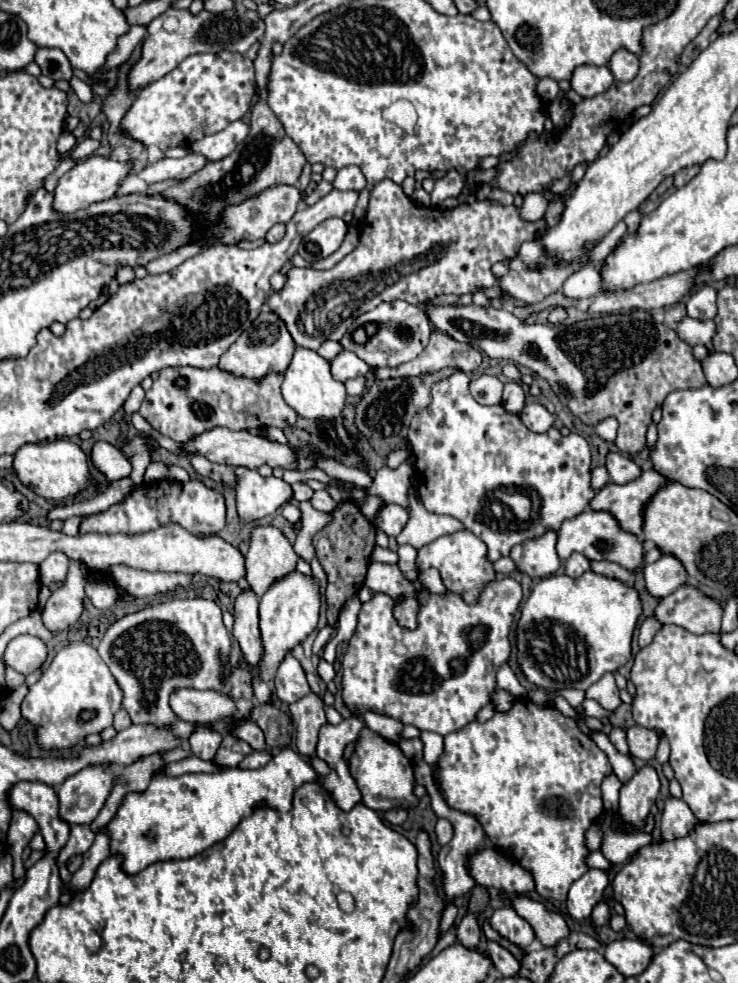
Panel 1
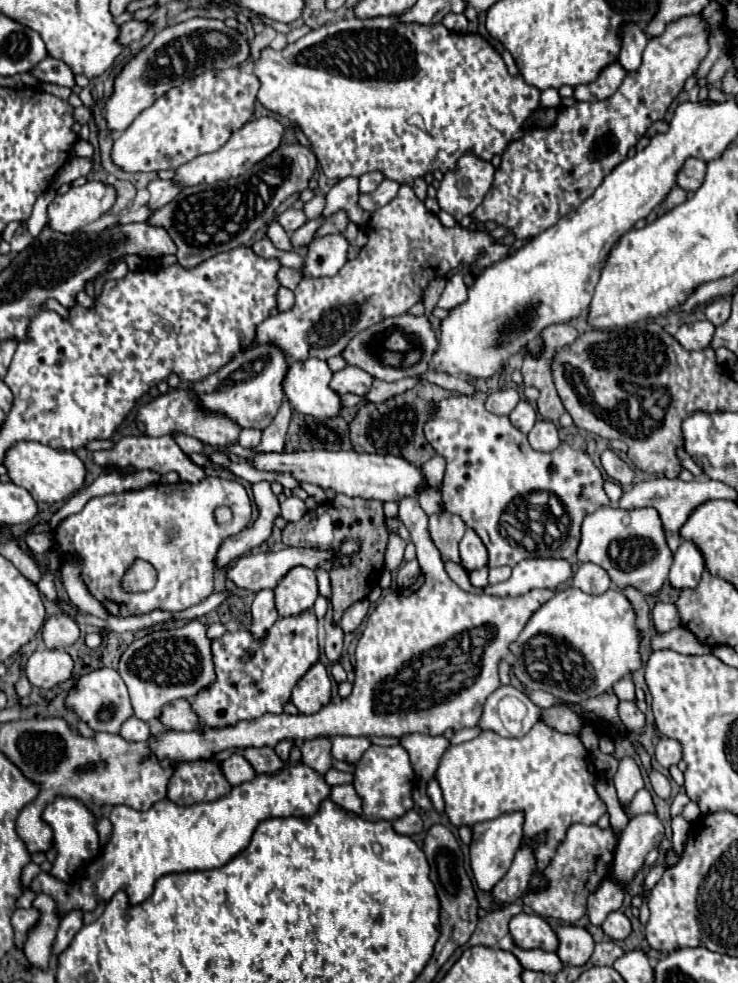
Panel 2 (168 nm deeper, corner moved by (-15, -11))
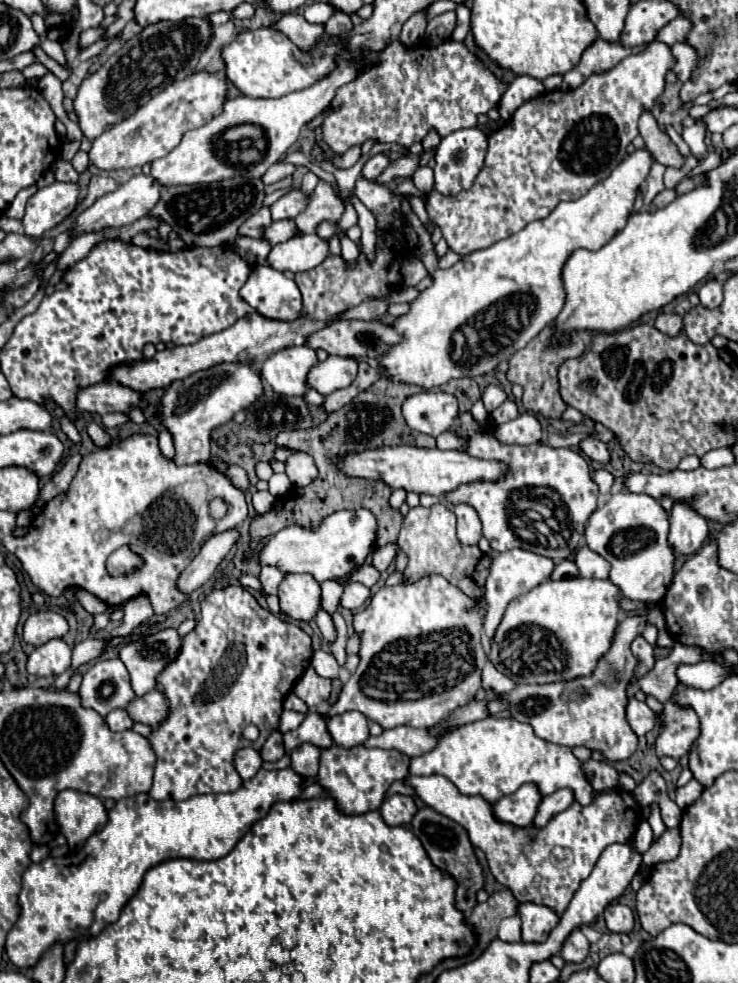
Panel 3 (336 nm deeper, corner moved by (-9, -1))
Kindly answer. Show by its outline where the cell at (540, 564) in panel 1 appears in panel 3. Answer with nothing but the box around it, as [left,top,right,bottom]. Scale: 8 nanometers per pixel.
[483,549,555,643]

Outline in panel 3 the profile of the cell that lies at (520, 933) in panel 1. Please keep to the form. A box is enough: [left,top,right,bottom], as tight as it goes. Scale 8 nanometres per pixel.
[517,903,557,943]

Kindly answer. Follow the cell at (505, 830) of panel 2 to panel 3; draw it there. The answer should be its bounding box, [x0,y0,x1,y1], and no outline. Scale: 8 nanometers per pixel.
[493,785,541,827]

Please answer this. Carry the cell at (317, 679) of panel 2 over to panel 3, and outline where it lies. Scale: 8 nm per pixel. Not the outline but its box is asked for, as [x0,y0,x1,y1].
[293,667,331,711]

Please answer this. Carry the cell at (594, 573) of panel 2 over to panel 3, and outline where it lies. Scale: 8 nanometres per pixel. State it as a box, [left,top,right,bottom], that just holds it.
[575,547,611,579]

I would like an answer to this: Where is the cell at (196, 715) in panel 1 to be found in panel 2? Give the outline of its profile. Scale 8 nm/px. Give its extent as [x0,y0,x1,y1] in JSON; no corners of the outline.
[159,699,199,731]

